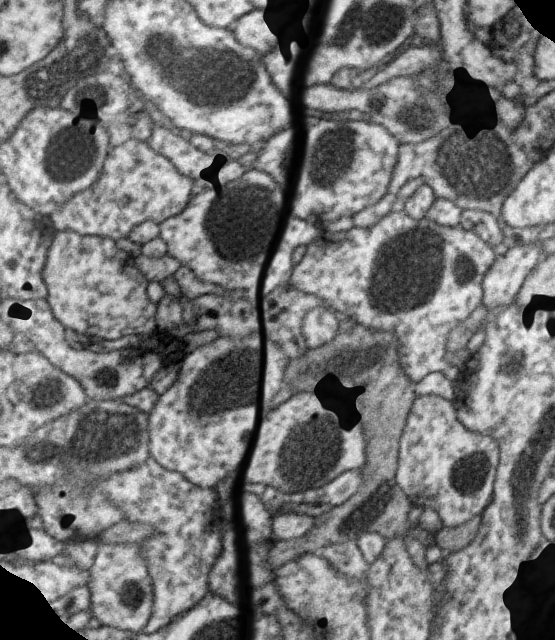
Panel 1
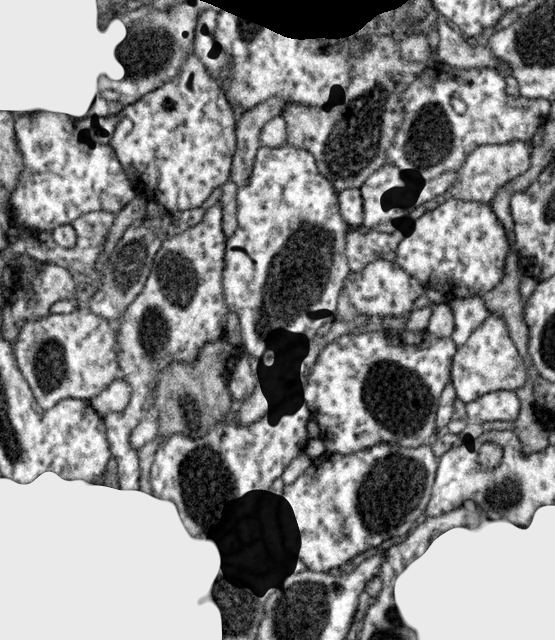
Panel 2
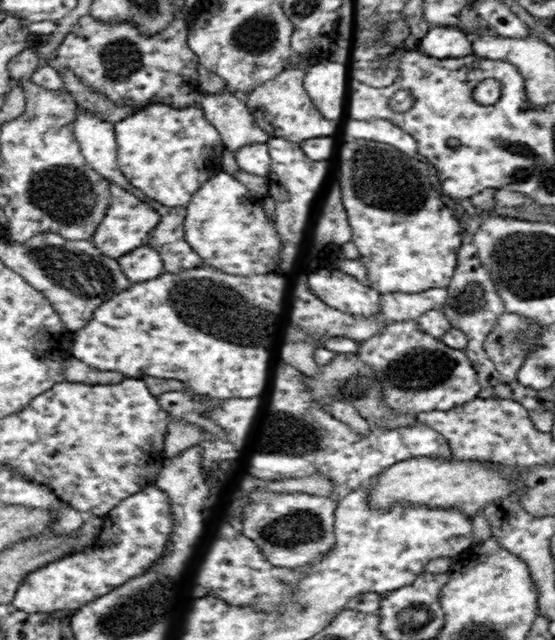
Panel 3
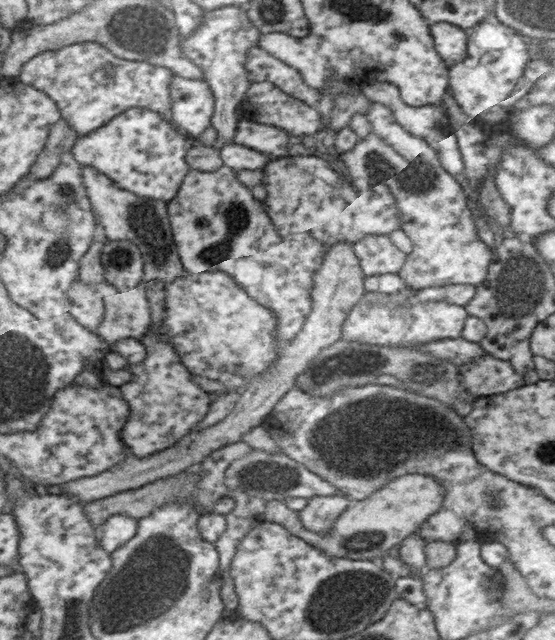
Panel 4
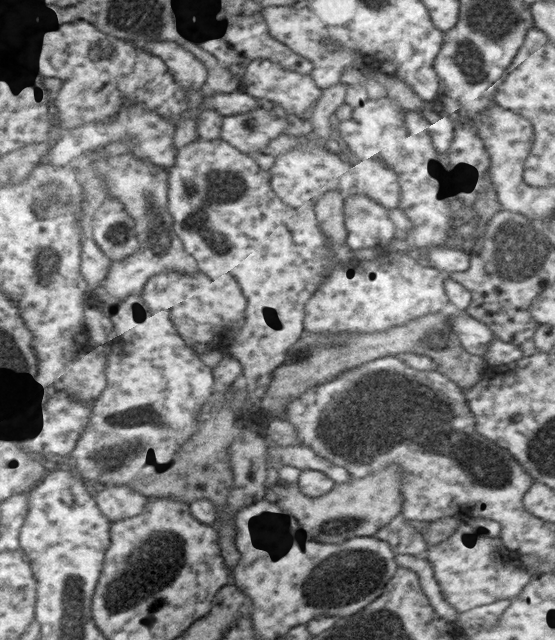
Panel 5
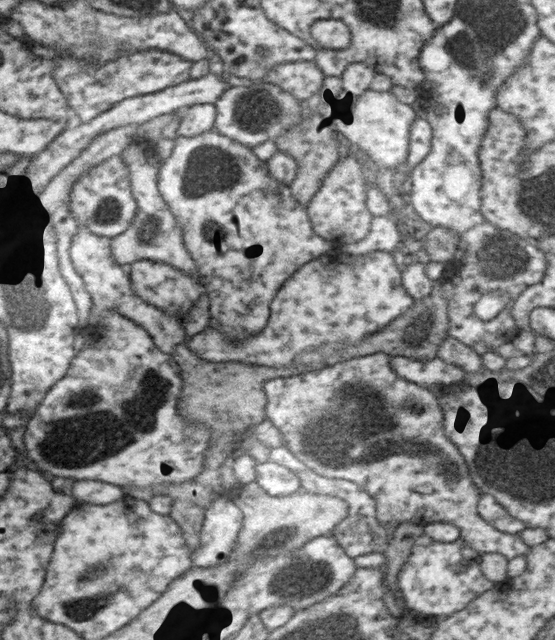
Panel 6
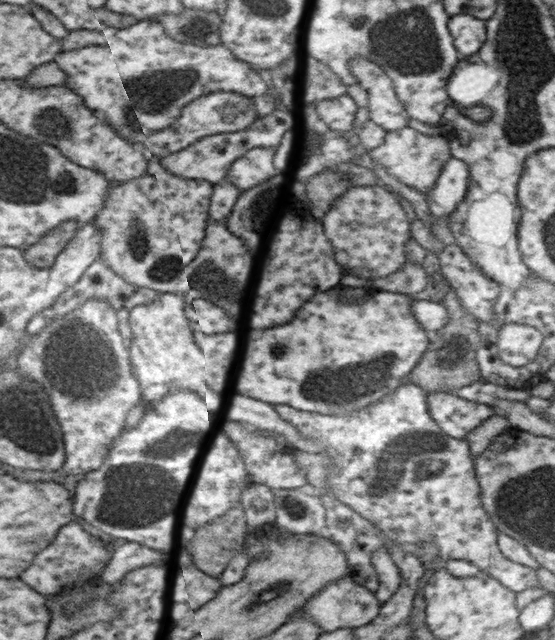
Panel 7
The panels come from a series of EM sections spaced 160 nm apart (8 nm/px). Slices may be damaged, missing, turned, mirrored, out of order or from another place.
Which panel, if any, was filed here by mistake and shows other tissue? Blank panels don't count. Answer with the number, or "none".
none

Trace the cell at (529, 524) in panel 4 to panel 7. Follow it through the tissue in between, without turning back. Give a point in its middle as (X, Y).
(393, 466)

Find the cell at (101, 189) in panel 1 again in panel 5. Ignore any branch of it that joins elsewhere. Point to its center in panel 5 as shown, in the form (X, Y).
(295, 92)

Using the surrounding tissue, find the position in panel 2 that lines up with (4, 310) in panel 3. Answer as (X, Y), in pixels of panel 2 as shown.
(312, 76)

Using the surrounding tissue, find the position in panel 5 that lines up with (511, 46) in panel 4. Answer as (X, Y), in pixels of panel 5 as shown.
(502, 15)

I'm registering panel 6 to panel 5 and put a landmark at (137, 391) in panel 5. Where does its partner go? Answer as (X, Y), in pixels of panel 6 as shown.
(99, 378)

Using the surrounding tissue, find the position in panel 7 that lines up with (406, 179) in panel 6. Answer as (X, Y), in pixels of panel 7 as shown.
(433, 217)

